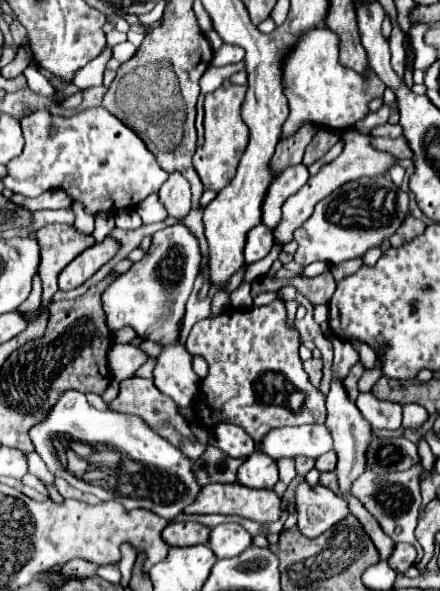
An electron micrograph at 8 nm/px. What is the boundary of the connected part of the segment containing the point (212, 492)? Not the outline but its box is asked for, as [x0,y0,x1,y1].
[183,482,281,524]

